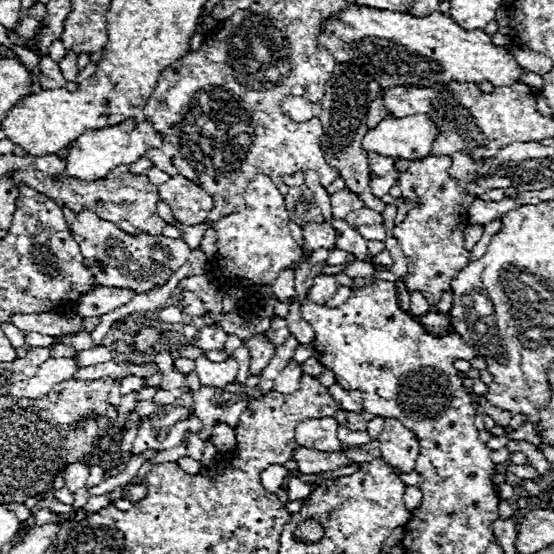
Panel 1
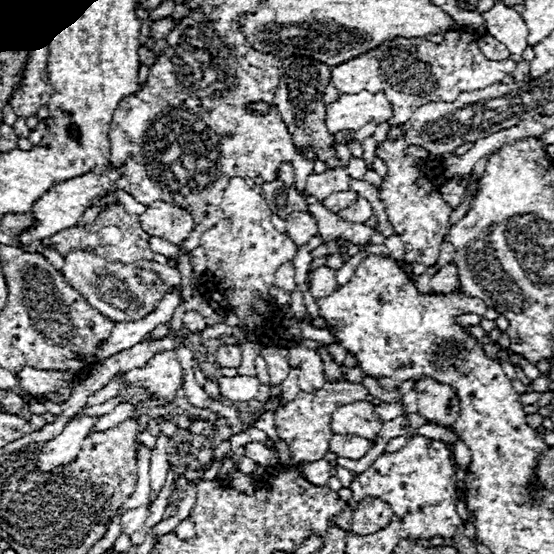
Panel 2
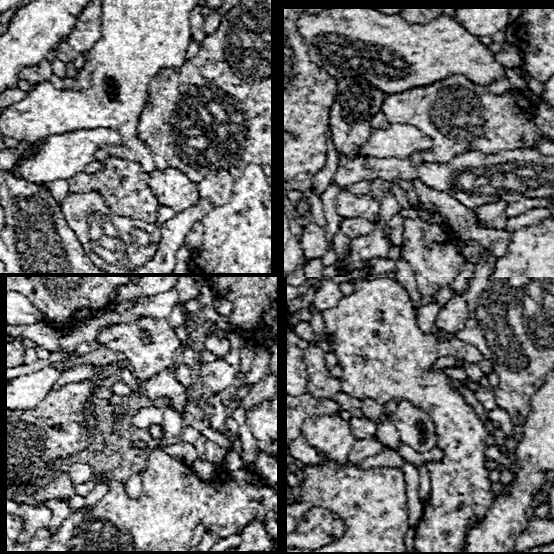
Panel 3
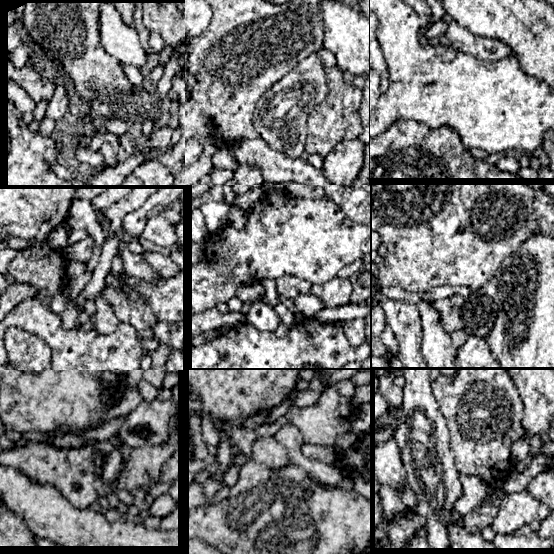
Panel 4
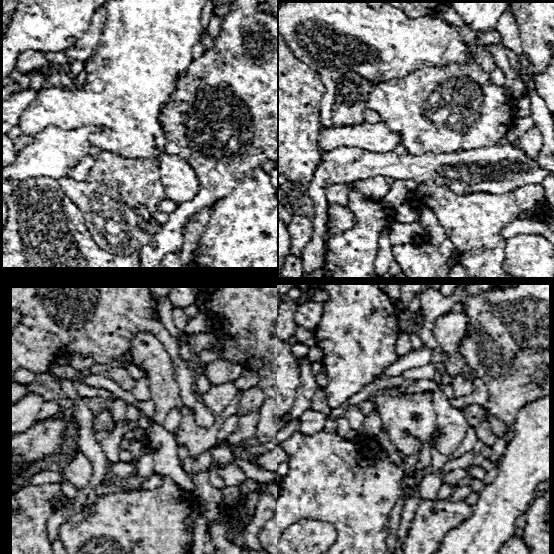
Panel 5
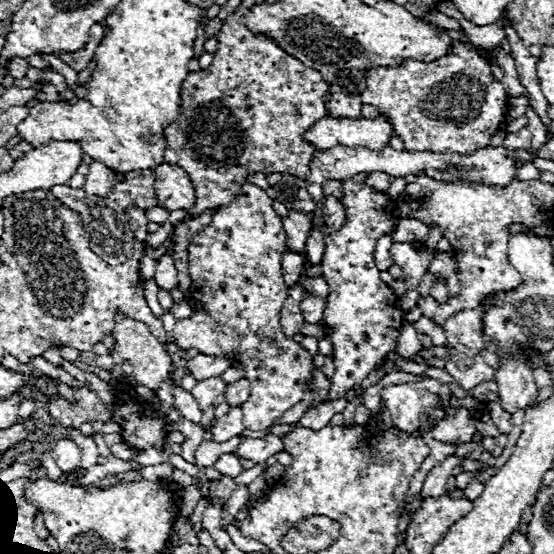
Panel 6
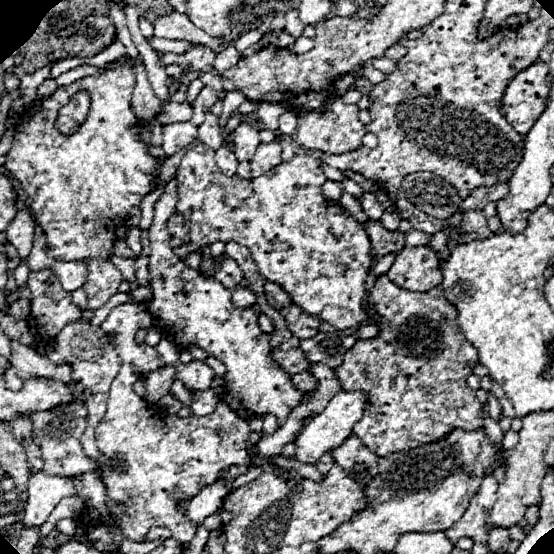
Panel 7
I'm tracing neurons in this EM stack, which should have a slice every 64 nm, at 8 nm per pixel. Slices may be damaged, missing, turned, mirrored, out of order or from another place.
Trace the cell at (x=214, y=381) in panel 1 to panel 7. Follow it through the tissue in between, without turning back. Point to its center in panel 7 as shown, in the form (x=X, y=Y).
(x=244, y=139)

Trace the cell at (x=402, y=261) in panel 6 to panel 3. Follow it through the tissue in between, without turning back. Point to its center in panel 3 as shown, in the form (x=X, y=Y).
(x=432, y=252)

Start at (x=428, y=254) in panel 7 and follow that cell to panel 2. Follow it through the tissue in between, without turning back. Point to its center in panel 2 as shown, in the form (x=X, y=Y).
(x=161, y=219)

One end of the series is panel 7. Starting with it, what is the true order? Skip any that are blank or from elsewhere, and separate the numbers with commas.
7, 6, 5, 4, 3, 2, 1

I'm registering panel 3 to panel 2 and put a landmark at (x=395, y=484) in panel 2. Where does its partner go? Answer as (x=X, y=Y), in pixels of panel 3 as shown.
(x=349, y=504)

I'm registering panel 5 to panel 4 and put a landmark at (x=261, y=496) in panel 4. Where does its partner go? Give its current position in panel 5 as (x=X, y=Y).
(x=483, y=342)

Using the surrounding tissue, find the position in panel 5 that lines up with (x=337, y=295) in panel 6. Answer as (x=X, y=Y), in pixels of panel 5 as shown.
(x=331, y=302)

